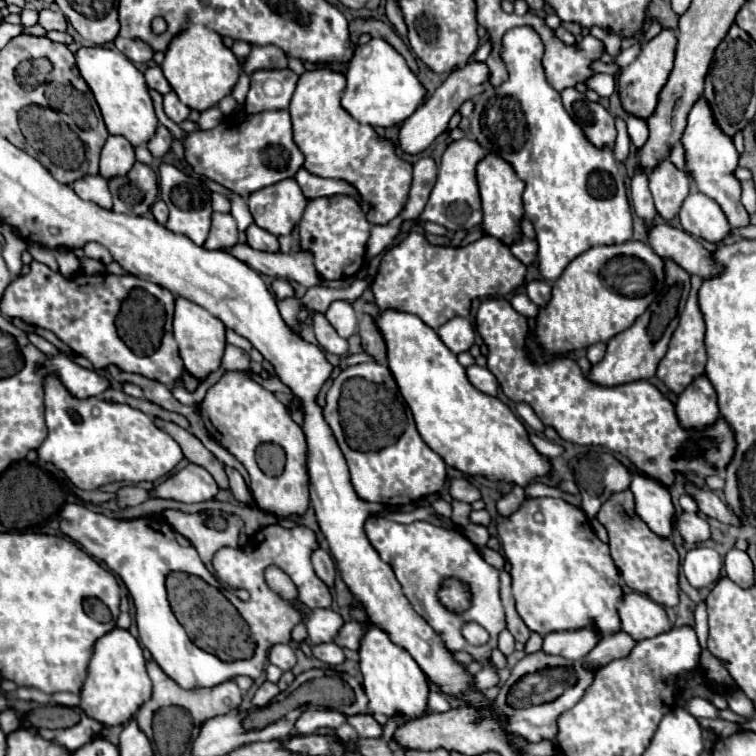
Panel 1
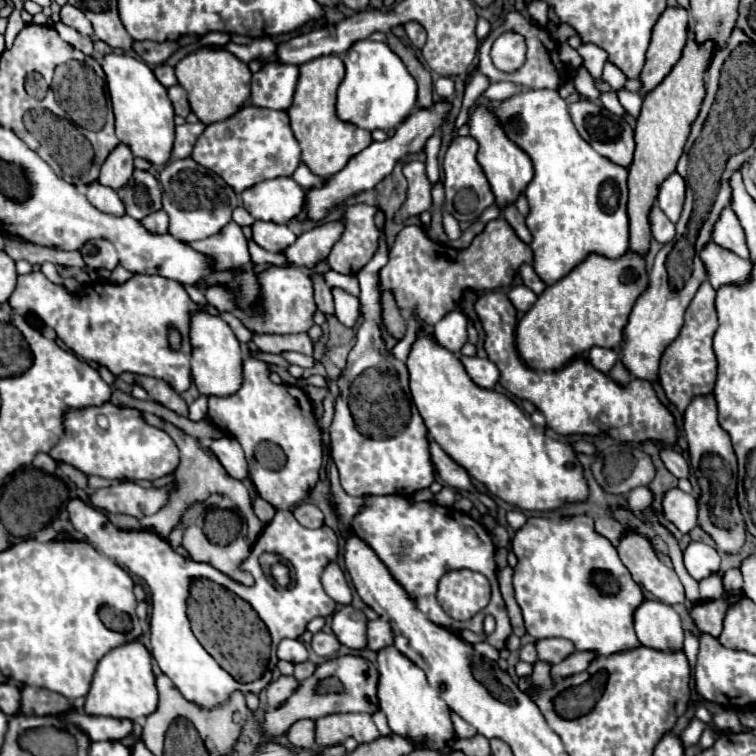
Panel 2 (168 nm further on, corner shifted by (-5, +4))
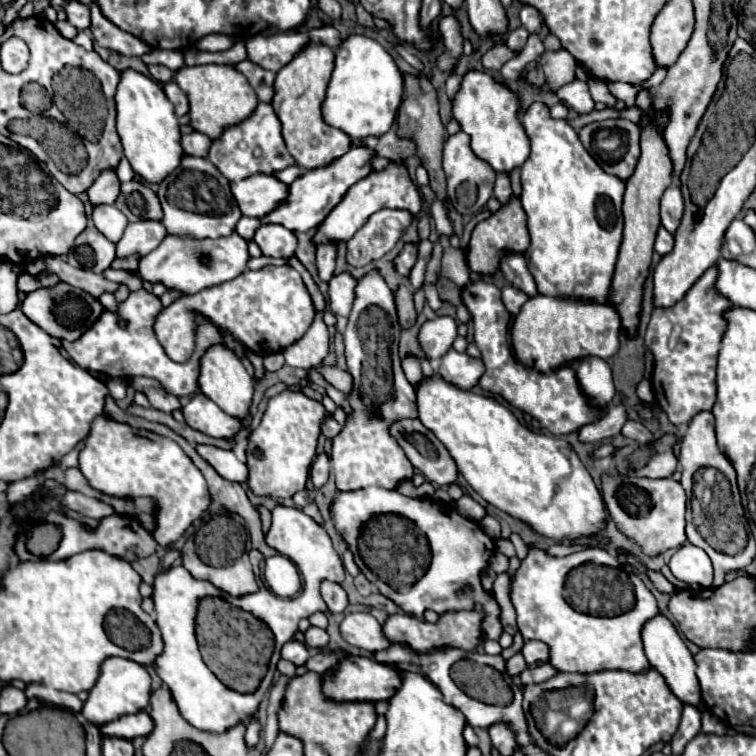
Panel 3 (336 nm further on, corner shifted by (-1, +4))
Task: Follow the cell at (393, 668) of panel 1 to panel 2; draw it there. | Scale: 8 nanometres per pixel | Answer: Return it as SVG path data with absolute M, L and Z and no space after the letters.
M384 647L378 651L378 699L380 711L388 717L388 725L394 735L408 739L418 749L442 751L450 741L456 739L456 731L450 719L450 707L444 699L430 687L422 669L418 669L410 659L398 653L394 647Z

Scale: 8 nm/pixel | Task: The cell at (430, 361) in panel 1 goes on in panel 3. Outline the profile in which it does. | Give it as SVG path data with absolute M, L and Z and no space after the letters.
M440 375L422 377L422 381L416 387L416 403L418 403L418 419L422 421L422 425L442 441L442 445L456 461L456 467L464 475L468 485L490 505L506 511L516 519L526 521L538 533L552 539L574 541L578 537L590 537L604 527L602 497L598 495L598 489L588 469L582 465L576 451L566 439L532 433L514 417L510 409L500 405L496 399L464 391L448 383Z

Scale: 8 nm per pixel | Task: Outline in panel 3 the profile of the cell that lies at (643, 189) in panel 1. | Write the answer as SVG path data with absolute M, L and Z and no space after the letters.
M660 225L658 235L656 235L654 251L656 251L656 253L660 253L660 255L666 255L666 253L670 253L670 251L672 251L672 247L674 247L674 237L666 231L666 227L662 227L662 225Z

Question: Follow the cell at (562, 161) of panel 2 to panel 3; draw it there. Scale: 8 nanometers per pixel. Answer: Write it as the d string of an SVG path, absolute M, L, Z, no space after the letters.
M532 103L524 113L522 113L522 127L530 139L530 157L528 161L522 165L522 207L526 211L526 219L528 219L528 231L530 231L530 249L526 251L526 261L528 267L534 275L534 281L538 285L538 291L544 295L556 295L556 297L584 297L584 299L594 299L594 301L606 301L606 295L610 291L612 285L612 275L614 275L614 265L616 265L616 257L618 257L618 247L622 241L622 195L624 195L624 181L616 175L608 175L606 171L602 171L602 167L598 167L598 163L594 161L594 157L584 149L584 145L580 143L576 131L572 129L572 125L566 119L554 119L550 115L550 107L544 103Z

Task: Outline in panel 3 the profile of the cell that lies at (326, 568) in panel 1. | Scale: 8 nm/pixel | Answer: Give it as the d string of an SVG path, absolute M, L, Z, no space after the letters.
M322 581L320 593L322 593L322 599L326 601L330 613L342 613L348 607L348 595L340 583Z

